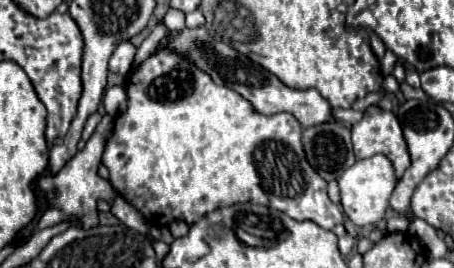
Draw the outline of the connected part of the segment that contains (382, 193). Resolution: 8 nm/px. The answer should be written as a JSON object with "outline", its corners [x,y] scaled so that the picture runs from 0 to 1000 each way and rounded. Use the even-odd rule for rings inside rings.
{"outline":[[[826,575],[817,590],[804,597],[786,597],[751,664],[747,664],[747,709],[751,709],[751,769],[760,784],[760,799],[769,806],[769,821],[786,843],[813,843],[813,836],[830,836],[844,806],[848,784],[857,769],[857,731],[870,701],[870,642],[866,642],[866,612],[844,582],[844,575]]]}

